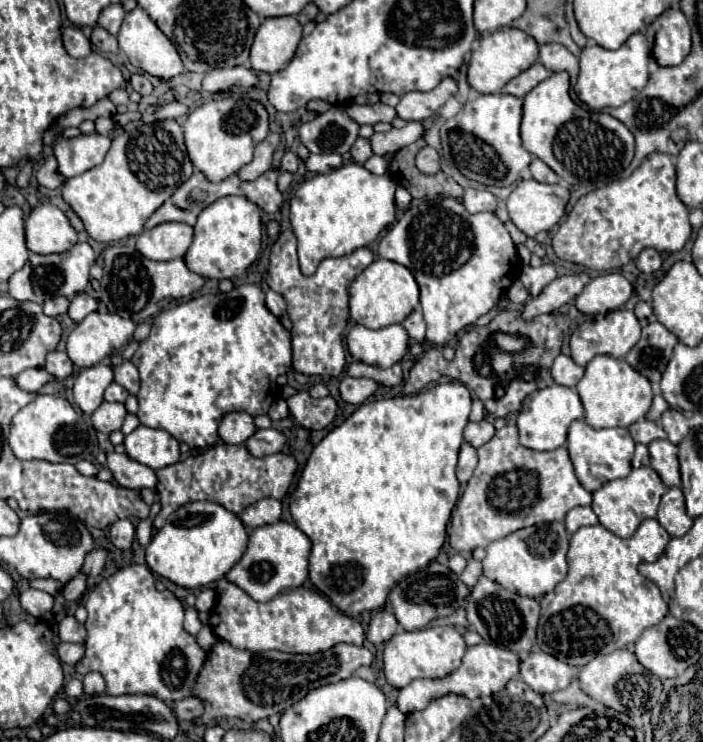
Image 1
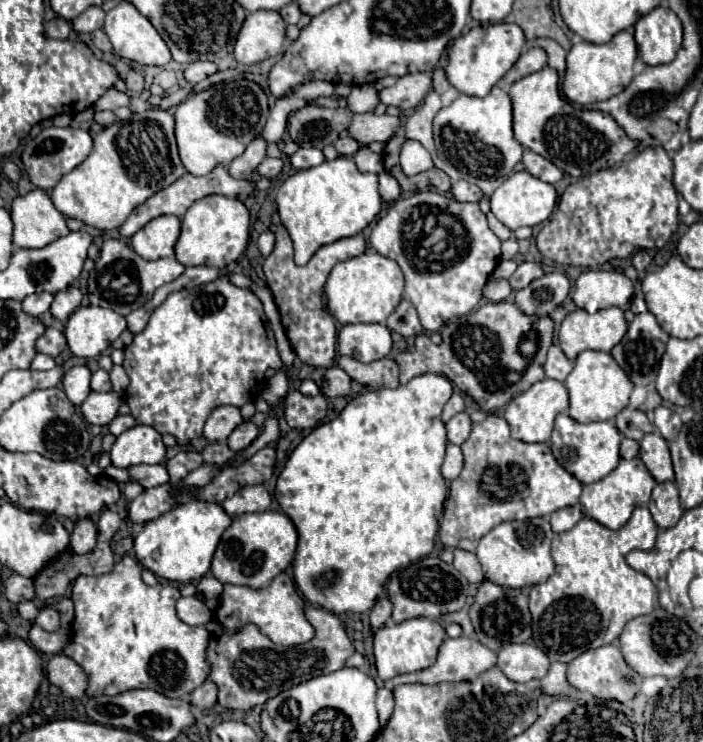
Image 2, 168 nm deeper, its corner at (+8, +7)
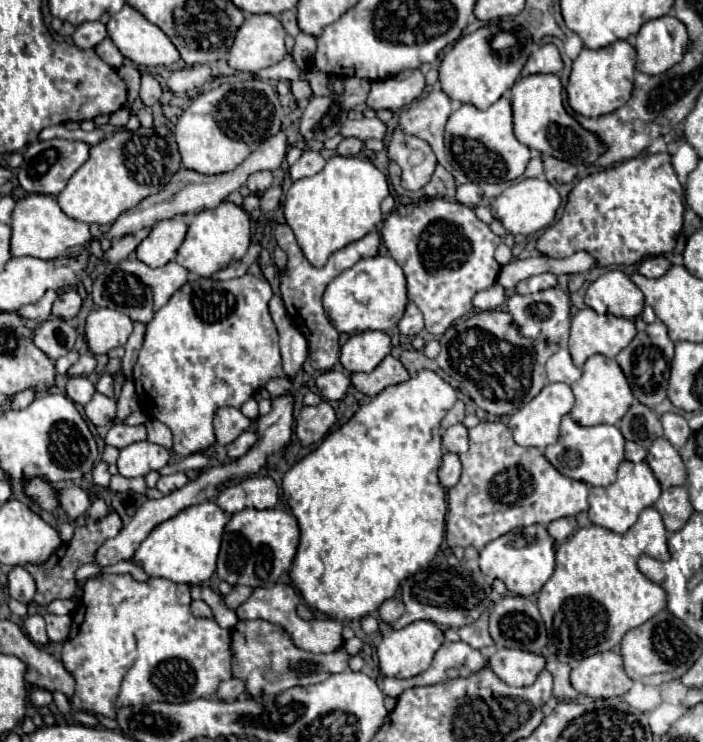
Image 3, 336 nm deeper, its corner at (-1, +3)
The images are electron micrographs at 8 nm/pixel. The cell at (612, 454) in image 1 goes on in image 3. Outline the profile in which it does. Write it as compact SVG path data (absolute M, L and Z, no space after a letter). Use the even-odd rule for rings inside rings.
M570 416L562 418L560 438L554 446L544 450L546 460L564 476L572 480L580 480L592 486L608 486L616 478L616 470L624 460L624 436L618 426L600 424L600 426L578 426Z

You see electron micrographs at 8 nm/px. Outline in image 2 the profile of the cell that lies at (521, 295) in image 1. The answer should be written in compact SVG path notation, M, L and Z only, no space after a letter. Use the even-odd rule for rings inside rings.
M491 278L487 284L485 284L485 290L483 290L483 296L491 302L501 302L501 300L507 300L511 296L513 288L507 280L497 280L497 278Z

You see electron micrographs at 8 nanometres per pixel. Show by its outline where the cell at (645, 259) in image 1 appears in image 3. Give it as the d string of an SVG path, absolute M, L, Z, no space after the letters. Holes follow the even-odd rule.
M656 256L656 258L646 258L640 266L638 266L638 272L646 278L660 278L664 276L668 270L670 270L670 260L664 258L664 256Z

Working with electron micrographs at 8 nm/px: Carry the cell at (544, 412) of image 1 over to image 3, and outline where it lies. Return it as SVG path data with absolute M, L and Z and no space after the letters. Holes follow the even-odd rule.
M546 384L542 392L530 400L526 406L516 410L508 422L508 428L514 434L514 442L520 446L536 446L544 450L546 446L558 440L558 426L564 414L568 414L574 406L574 394L568 384Z

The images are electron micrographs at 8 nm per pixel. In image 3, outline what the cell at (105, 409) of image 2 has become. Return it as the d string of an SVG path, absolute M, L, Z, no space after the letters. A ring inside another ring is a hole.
M96 392L92 396L92 400L84 406L84 412L94 426L110 426L114 420L114 414L116 414L116 402L114 402L114 398L108 398L108 396Z

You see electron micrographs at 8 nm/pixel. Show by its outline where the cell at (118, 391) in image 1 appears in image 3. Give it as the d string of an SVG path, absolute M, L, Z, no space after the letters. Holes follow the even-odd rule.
M102 374L98 384L96 384L96 390L104 396L114 396L114 380L110 374Z

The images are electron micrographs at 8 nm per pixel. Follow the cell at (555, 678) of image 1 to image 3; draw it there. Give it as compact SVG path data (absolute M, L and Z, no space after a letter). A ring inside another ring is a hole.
M498 648L488 656L488 666L508 686L530 686L540 670L544 670L544 656L514 648Z

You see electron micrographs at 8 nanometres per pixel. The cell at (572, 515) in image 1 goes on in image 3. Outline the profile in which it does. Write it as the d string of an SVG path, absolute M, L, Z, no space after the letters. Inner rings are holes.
M558 518L558 520L550 522L546 528L548 528L548 534L560 544L576 530L576 520L574 518Z

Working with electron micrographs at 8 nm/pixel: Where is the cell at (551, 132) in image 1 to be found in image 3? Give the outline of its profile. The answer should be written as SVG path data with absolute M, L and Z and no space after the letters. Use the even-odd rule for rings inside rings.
M530 74L518 78L510 90L510 100L514 134L528 148L566 162L574 162L576 166L592 166L592 162L602 154L602 142L598 142L598 138L588 130L582 130L582 126L562 108L560 78L556 74Z

